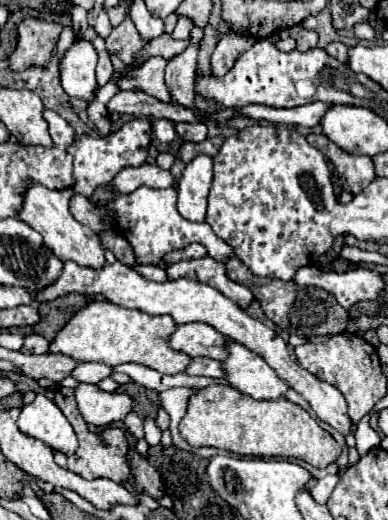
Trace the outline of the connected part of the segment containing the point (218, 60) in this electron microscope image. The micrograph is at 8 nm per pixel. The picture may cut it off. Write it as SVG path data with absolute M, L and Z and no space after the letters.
M228 31L216 45L216 51L212 53L212 69L216 77L222 77L224 73L228 73L234 67L234 61L238 59L238 55L242 55L248 47L254 45L254 37L246 35L246 33L234 33Z

